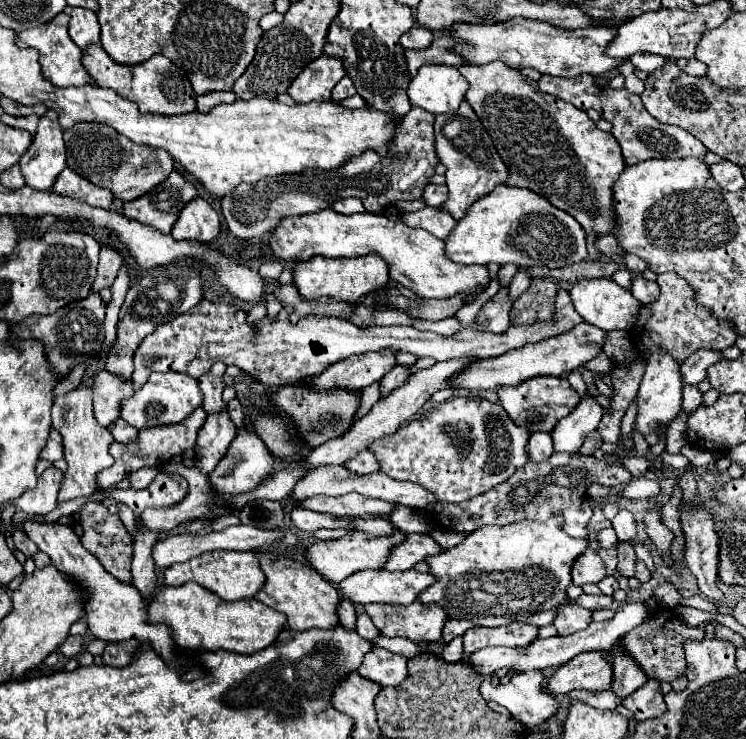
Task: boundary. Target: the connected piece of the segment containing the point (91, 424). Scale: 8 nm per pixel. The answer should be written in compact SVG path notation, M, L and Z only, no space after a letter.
M83 384L67 394L57 396L53 404L53 428L63 436L63 452L65 452L65 462L67 462L65 480L59 490L59 502L91 496L99 488L97 474L113 464L113 456L109 454L113 436L107 428L99 426L99 422L93 418L91 396L93 396L93 390Z

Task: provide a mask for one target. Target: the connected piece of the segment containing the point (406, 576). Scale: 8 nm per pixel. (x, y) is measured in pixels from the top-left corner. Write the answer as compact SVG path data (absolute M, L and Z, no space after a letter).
M413 568L403 572L363 570L343 580L341 592L345 594L345 598L359 604L411 604L435 580L437 578L433 578L431 574L421 574Z

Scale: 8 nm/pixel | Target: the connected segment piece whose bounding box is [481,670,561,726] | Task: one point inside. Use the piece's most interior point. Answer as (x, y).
(524, 695)

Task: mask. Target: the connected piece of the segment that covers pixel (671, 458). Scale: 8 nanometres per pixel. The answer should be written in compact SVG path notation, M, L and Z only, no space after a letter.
M663 452L661 460L663 460L663 464L667 464L667 466L671 466L675 470L685 470L691 464L683 454L667 454L667 452Z

